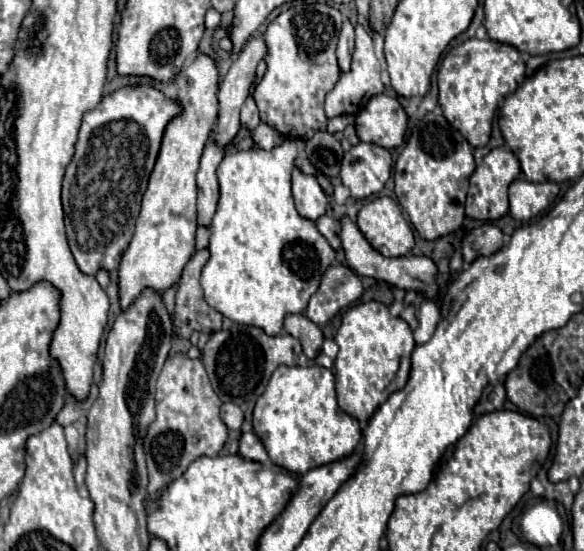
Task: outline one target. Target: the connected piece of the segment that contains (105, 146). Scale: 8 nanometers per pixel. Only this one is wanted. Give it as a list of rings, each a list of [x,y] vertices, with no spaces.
[[[128,85],[102,97],[98,107],[90,109],[82,117],[76,151],[66,167],[62,181],[62,205],[66,215],[66,235],[70,251],[86,275],[96,275],[100,267],[114,271],[120,265],[120,257],[134,235],[134,223],[138,219],[140,201],[148,185],[148,177],[154,169],[160,143],[166,125],[182,113],[182,105],[176,99],[166,97],[152,85]]]

